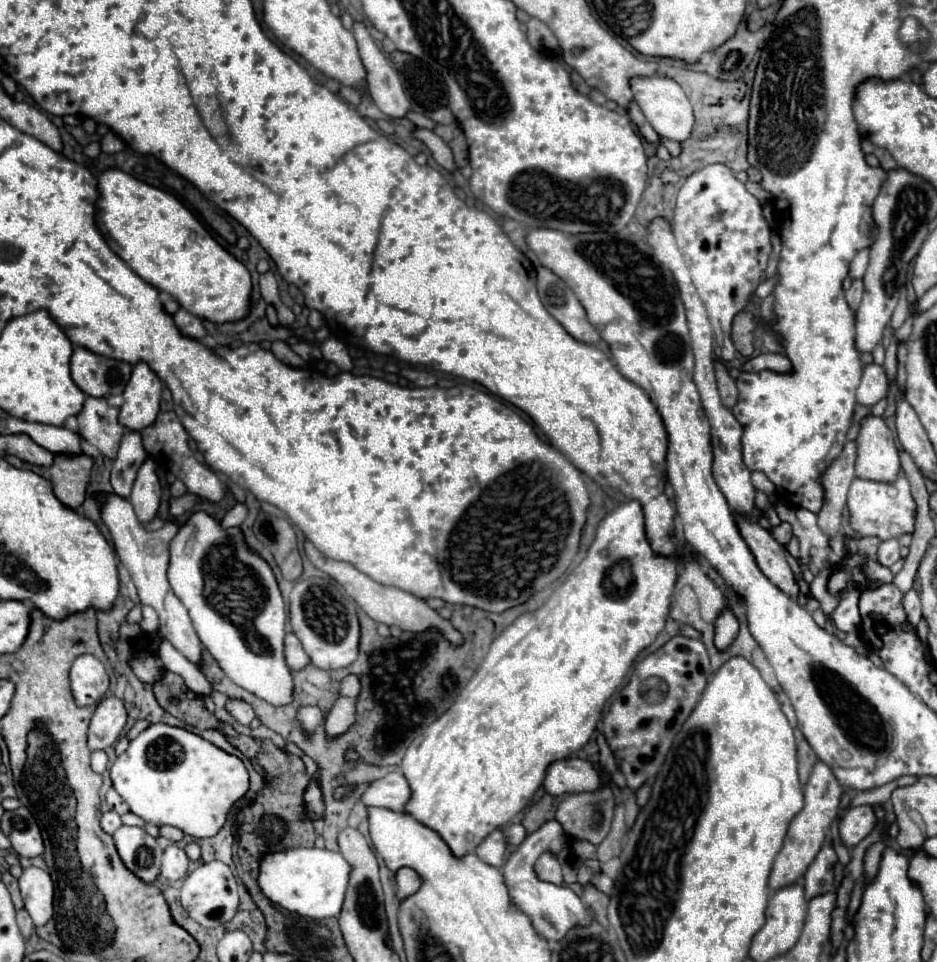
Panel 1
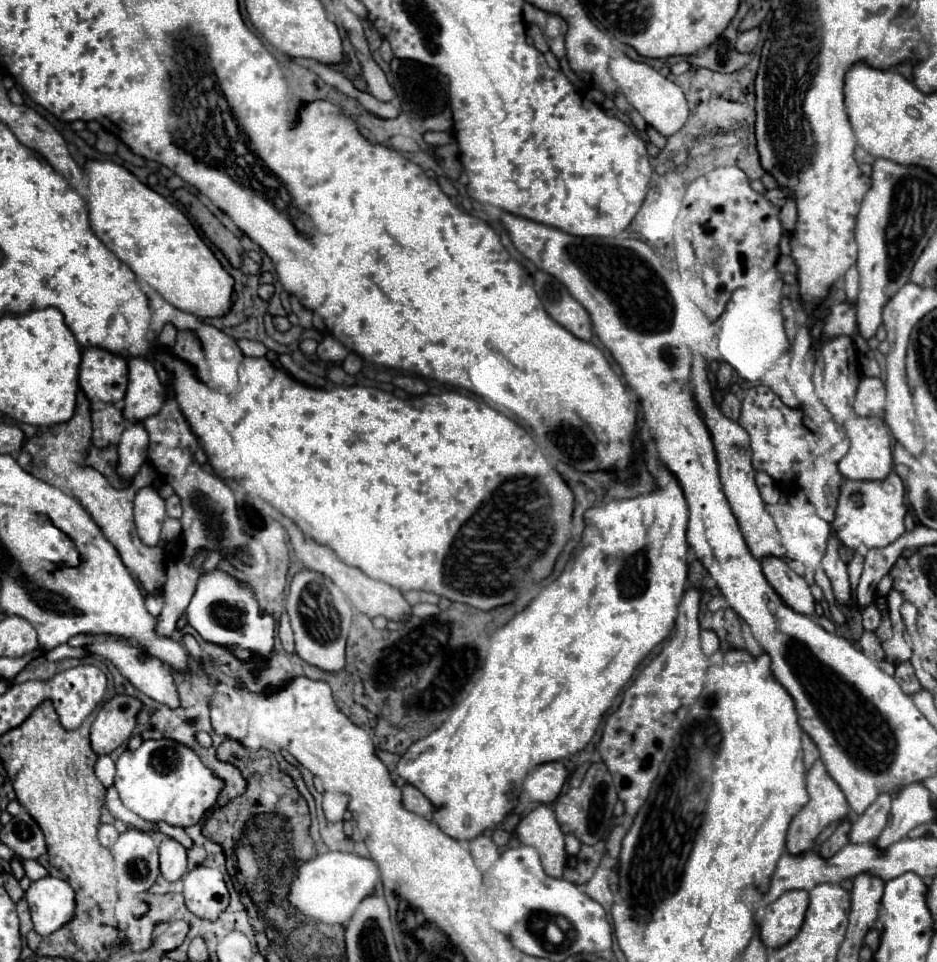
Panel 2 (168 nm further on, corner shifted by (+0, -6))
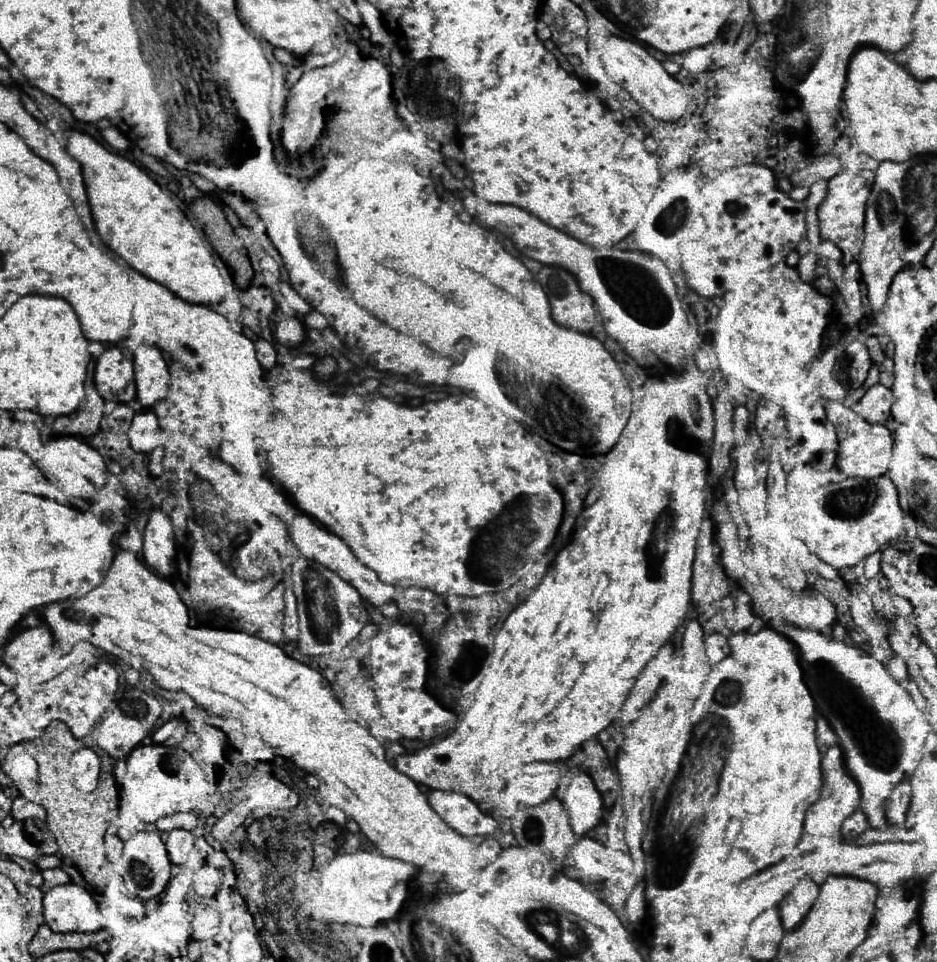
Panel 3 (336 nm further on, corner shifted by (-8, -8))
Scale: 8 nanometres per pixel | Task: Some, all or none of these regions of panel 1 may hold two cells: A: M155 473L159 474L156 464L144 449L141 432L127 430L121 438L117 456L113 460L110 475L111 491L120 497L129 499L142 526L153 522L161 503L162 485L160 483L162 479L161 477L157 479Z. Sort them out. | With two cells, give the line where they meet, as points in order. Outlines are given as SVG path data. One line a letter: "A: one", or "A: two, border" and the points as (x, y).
A: two, border (148, 458), (138, 468), (128, 497)

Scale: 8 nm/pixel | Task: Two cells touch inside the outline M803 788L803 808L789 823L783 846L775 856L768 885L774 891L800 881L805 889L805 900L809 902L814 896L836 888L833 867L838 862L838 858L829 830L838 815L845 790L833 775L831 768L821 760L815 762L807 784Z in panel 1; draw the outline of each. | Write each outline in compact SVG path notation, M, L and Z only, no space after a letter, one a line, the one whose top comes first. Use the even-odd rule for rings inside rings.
M821 760L815 762L807 784L803 788L803 808L790 821L783 846L778 855L775 856L771 876L769 876L768 885L773 891L801 881L805 871L815 860L815 856L820 851L822 843L825 842L826 836L829 835L830 826L836 819L840 805L842 805L842 795L845 790L842 789L839 781L833 775L831 768Z
M831 836L825 838L820 851L815 856L815 860L805 871L801 878L801 884L805 889L805 900L807 902L814 896L822 895L827 891L834 890L834 865L838 862L837 855L833 848Z

